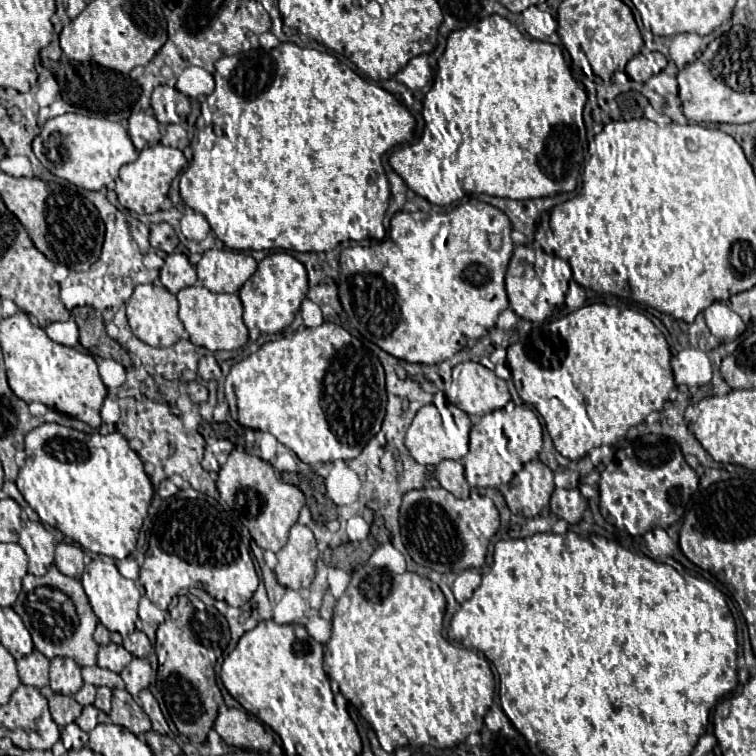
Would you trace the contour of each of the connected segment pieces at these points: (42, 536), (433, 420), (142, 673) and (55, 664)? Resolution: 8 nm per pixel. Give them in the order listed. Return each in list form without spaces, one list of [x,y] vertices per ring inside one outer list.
[[[24,522],[20,530],[18,544],[28,554],[28,572],[34,576],[46,574],[48,566],[54,562],[54,536],[38,522]]]
[[[428,404],[428,406],[422,406],[408,432],[406,432],[406,448],[408,452],[412,454],[412,458],[418,462],[418,464],[424,464],[424,466],[436,466],[440,460],[446,460],[446,458],[452,458],[452,460],[460,460],[466,456],[466,452],[469,450],[469,433],[471,430],[471,420],[469,416],[453,404],[451,406],[451,422],[442,422],[441,415],[434,404]]]
[[[134,658],[122,672],[122,680],[126,684],[126,690],[132,694],[132,698],[138,698],[138,692],[148,688],[150,683],[155,679],[155,671],[151,668],[148,662]]]
[[[54,658],[50,666],[50,688],[58,694],[74,696],[82,688],[82,670],[72,658]]]

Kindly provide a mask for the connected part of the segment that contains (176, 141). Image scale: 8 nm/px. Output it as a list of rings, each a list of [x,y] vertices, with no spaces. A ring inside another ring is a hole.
[[[169,124],[166,127],[166,133],[162,136],[158,144],[170,146],[183,152],[184,148],[190,144],[187,131],[180,124]]]

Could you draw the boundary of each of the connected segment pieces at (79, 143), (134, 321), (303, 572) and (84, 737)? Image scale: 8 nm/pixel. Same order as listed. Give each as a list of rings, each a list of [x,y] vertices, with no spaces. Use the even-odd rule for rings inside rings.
[[[62,114],[48,120],[32,146],[46,170],[84,190],[102,190],[118,178],[120,166],[138,158],[138,152],[120,122],[82,114]]]
[[[154,284],[136,286],[130,300],[126,302],[126,316],[132,332],[148,346],[172,346],[184,334],[184,326],[178,320],[178,300],[164,286]]]
[[[294,524],[286,546],[276,554],[278,564],[274,568],[276,580],[284,588],[300,590],[312,584],[316,572],[316,540],[308,526]]]
[[[68,724],[60,730],[60,736],[62,736],[62,742],[66,746],[66,750],[80,750],[88,744],[88,734],[82,732],[76,724]]]

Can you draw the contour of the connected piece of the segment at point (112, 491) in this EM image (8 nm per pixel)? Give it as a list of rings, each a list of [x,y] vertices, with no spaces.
[[[40,424],[30,430],[30,434],[26,434],[24,444],[26,464],[24,468],[20,468],[16,486],[30,508],[40,516],[40,520],[94,554],[104,554],[118,560],[126,558],[136,548],[136,538],[154,494],[142,460],[136,452],[130,450],[128,440],[118,432],[112,432],[108,436],[102,436],[98,432],[86,436],[60,424]]]

